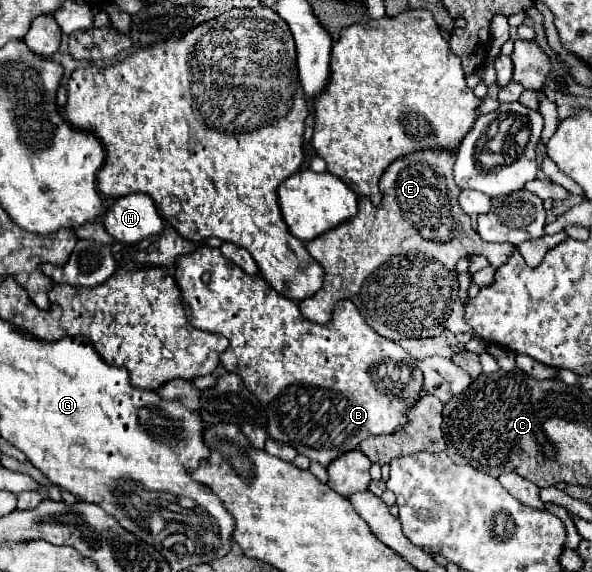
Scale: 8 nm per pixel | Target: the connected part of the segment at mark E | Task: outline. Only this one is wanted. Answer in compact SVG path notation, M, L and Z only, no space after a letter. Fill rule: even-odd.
M433 148L411 152L399 160L393 160L379 180L383 194L381 208L373 206L371 200L363 200L361 196L359 216L355 216L355 220L347 220L347 224L339 224L339 228L331 228L331 232L307 242L307 252L323 266L325 272L321 290L299 302L299 310L307 320L327 324L335 304L339 300L351 300L359 308L365 322L379 336L389 340L431 338L445 330L445 320L451 314L451 306L459 290L455 274L457 260L465 258L467 254L483 254L493 268L499 268L515 250L511 244L487 244L473 230L469 216L457 204L461 190L453 180L453 164L455 152Z

